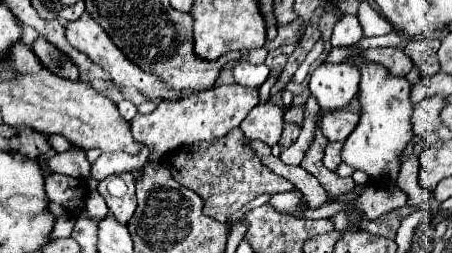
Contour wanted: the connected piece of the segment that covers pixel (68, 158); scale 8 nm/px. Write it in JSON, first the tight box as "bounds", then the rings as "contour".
{"bounds":[48,146,89,178],"contour":[[[71,146],[67,152],[56,153],[48,162],[48,168],[52,172],[61,172],[77,178],[89,178],[89,160],[87,150],[81,146]]]}

